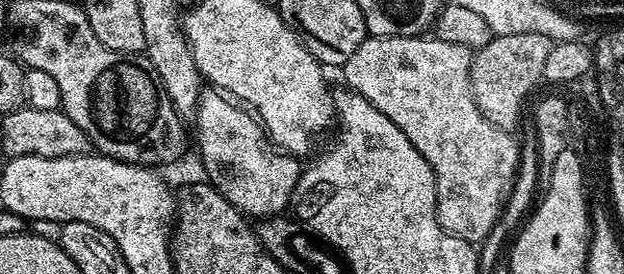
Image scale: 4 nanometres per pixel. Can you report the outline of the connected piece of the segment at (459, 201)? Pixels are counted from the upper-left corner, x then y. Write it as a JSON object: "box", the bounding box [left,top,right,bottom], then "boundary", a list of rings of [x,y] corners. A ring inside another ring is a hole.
{"box":[341,35,521,242],"boundary":[[[368,35],[367,39],[361,42],[361,46],[357,46],[357,50],[353,50],[353,54],[349,54],[349,58],[341,66],[341,72],[343,72],[344,78],[347,79],[346,87],[350,91],[364,96],[373,106],[377,106],[377,110],[381,110],[381,114],[385,114],[385,118],[389,118],[389,122],[393,122],[393,126],[397,126],[397,130],[401,130],[401,134],[405,134],[405,138],[409,138],[409,142],[413,142],[413,146],[423,155],[425,162],[429,162],[429,166],[435,172],[435,209],[439,215],[440,226],[449,234],[453,234],[462,240],[482,242],[501,219],[505,201],[508,198],[508,193],[512,190],[512,185],[515,183],[516,173],[519,171],[521,144],[518,139],[514,140],[516,137],[512,133],[496,128],[493,122],[489,122],[489,118],[485,118],[485,114],[475,101],[474,92],[471,89],[471,61],[473,59],[473,52],[470,48],[466,48],[463,45],[454,45],[453,42],[445,42],[436,38],[427,39],[426,35]]]}

